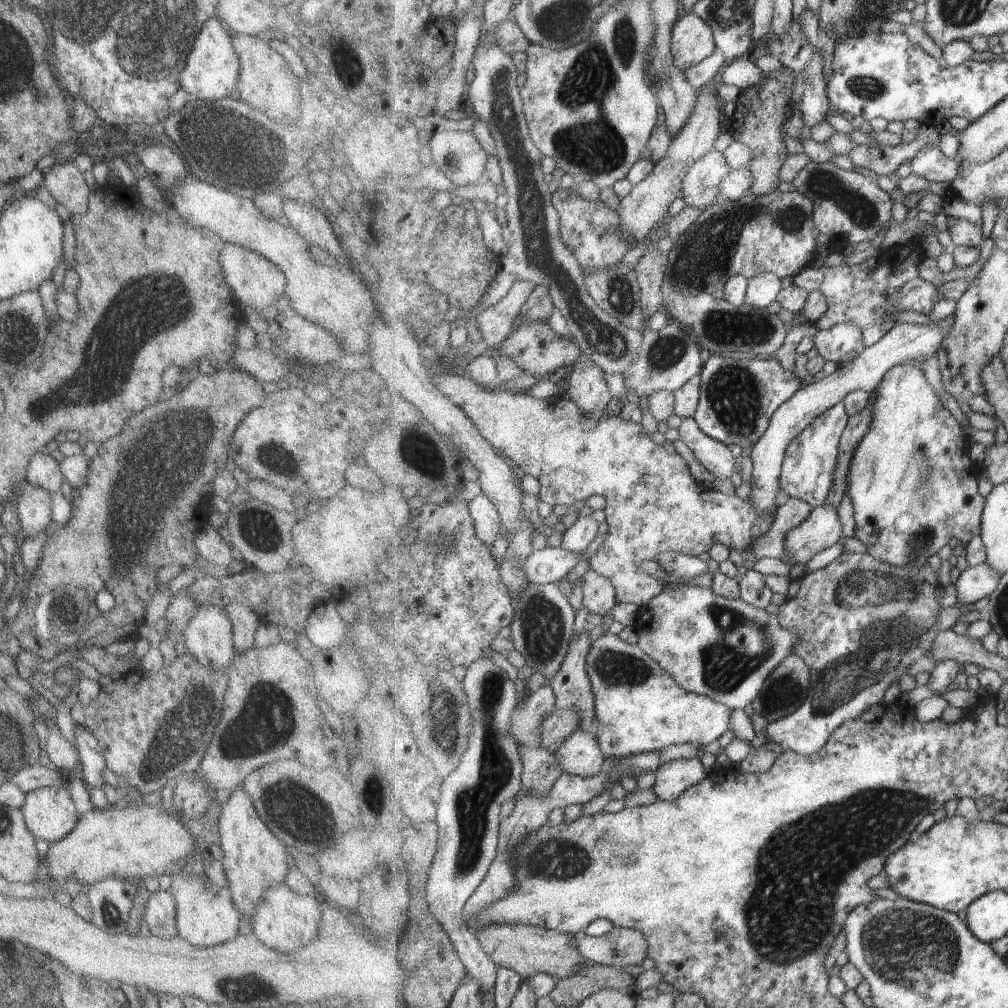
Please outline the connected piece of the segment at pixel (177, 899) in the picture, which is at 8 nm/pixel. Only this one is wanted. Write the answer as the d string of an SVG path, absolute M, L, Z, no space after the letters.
M174 872L169 890L174 900L176 934L194 947L210 947L231 940L237 934L240 914L231 902L227 887L217 886L205 874Z

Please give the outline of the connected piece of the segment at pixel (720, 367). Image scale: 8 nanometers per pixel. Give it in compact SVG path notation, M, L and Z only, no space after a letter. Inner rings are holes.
M713 355L699 375L702 378L700 403L692 417L711 438L743 449L753 448L763 438L774 412L806 385L776 357L746 360Z

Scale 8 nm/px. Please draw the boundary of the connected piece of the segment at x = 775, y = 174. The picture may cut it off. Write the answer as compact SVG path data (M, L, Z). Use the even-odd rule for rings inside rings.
M785 67L778 71L765 72L761 84L742 92L735 103L734 114L727 122L727 131L732 138L745 143L753 152L747 168L753 173L754 183L748 194L763 196L777 190L777 186L781 184L782 168L790 154L785 146L785 122L791 120L797 105L793 102L794 86L791 73L792 70Z

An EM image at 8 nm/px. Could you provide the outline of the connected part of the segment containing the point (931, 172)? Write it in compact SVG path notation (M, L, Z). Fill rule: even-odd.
M930 144L924 146L918 156L911 161L911 168L914 174L927 181L948 182L951 185L962 173L960 164L957 158L948 158L941 154L937 145Z

